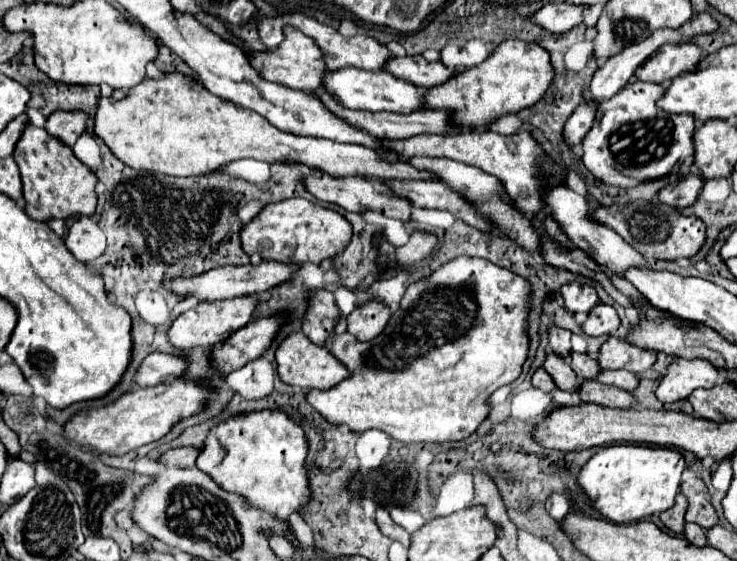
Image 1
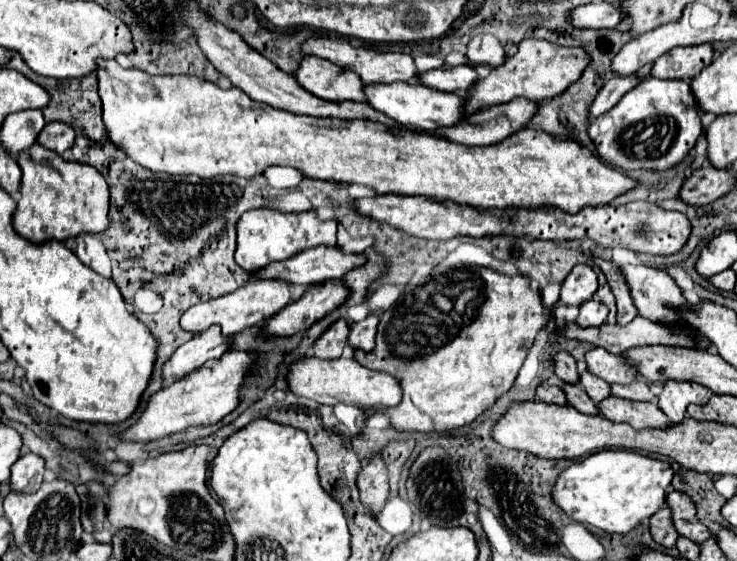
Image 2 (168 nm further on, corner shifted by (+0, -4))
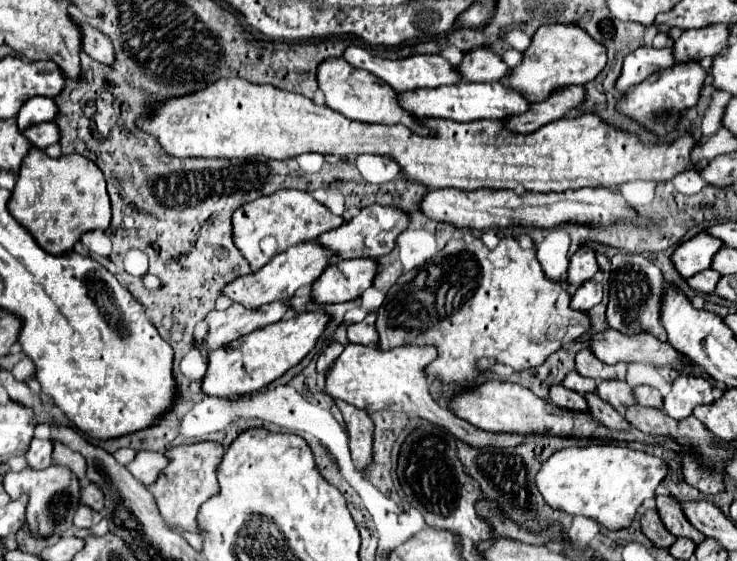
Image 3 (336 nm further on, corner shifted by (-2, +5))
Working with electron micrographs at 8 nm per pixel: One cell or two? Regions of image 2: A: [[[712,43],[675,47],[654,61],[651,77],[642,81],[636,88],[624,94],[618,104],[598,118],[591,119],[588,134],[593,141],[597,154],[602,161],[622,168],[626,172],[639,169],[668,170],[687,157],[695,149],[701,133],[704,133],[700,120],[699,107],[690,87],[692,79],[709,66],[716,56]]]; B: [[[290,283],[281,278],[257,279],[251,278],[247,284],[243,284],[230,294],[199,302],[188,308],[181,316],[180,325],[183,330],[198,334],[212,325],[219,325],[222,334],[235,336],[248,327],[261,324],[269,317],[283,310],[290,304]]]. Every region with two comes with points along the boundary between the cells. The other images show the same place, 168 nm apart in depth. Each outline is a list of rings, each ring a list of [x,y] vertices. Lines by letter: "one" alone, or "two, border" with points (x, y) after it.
A: two, border (651, 77), (684, 79), (689, 83)
B: one

